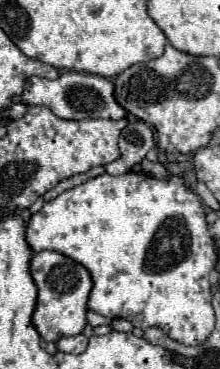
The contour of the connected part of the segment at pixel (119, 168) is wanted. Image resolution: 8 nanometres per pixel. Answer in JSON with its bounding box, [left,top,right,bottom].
[107,116,155,176]

